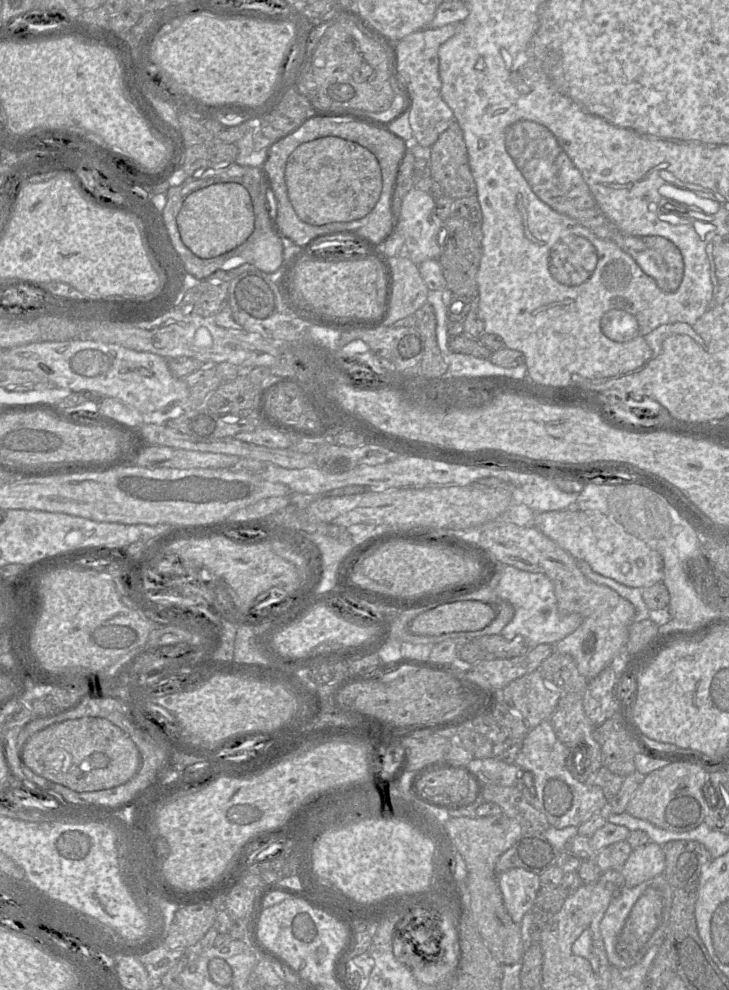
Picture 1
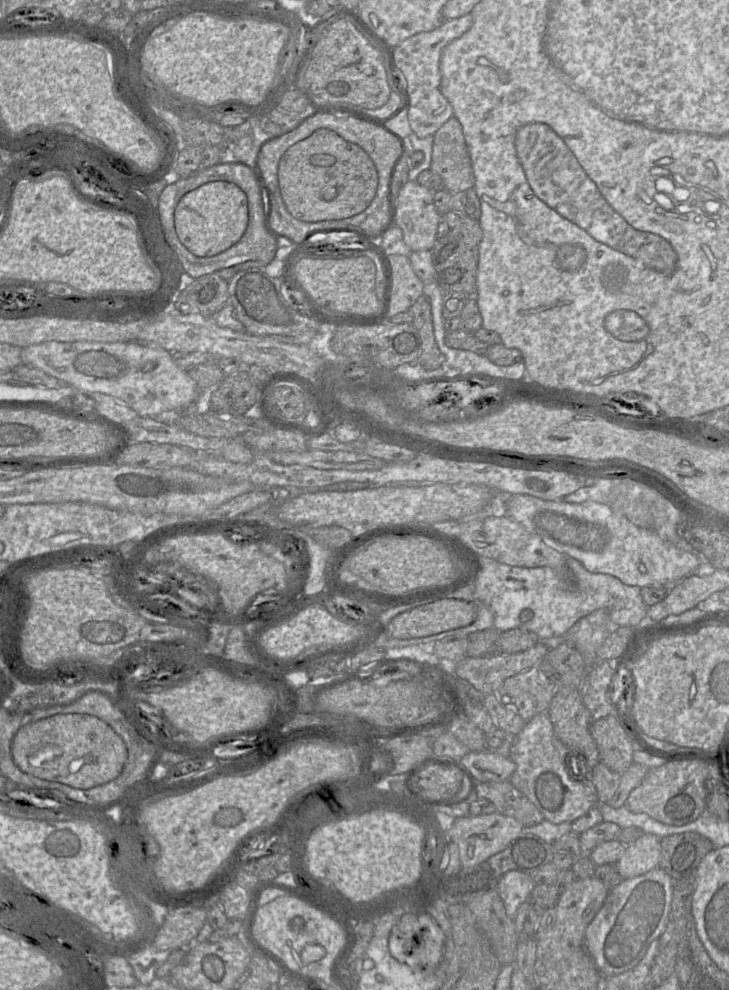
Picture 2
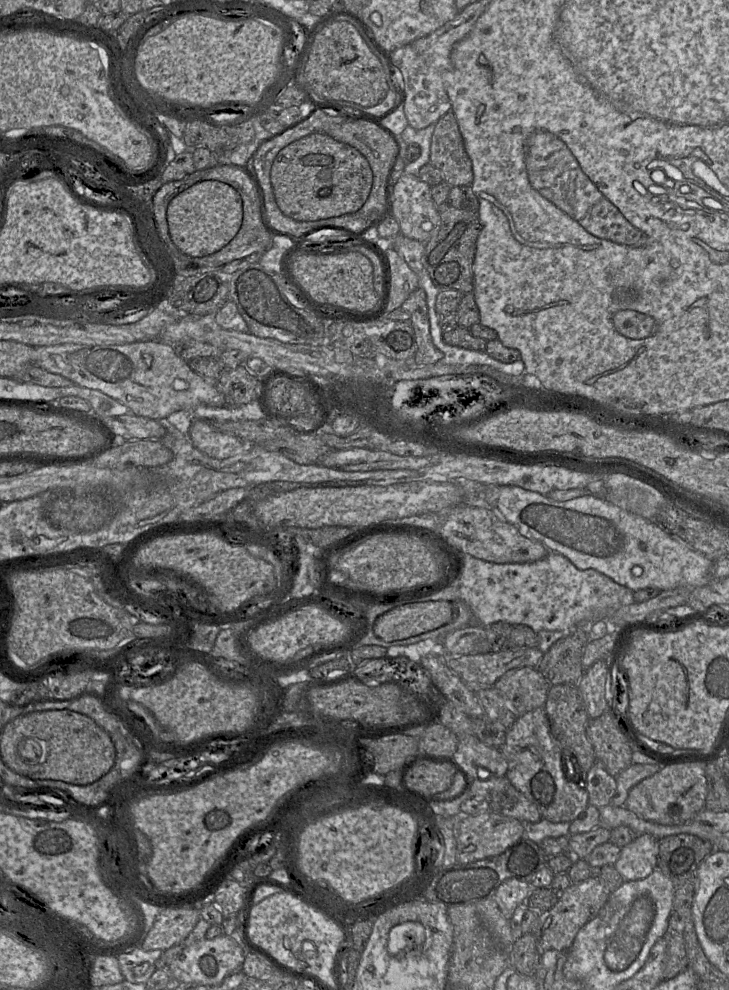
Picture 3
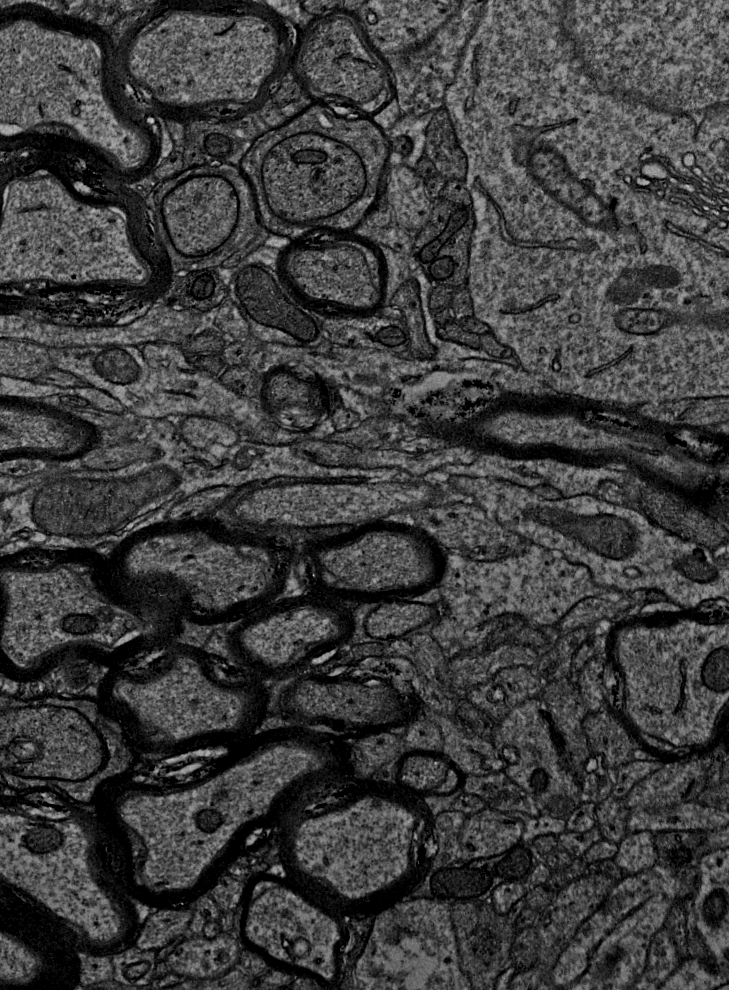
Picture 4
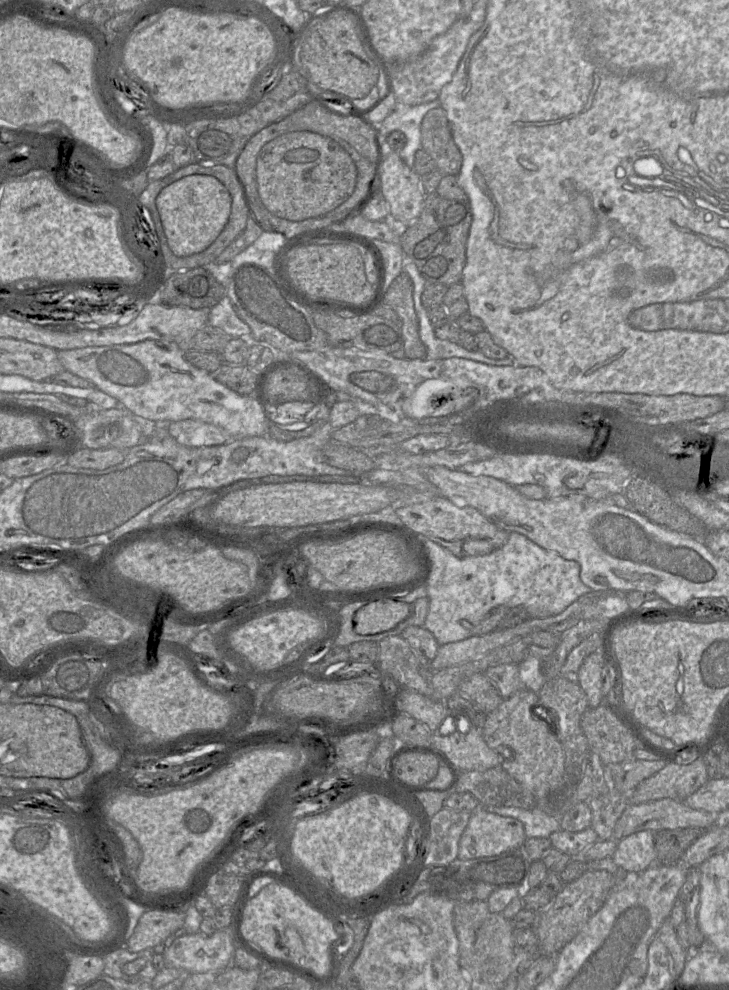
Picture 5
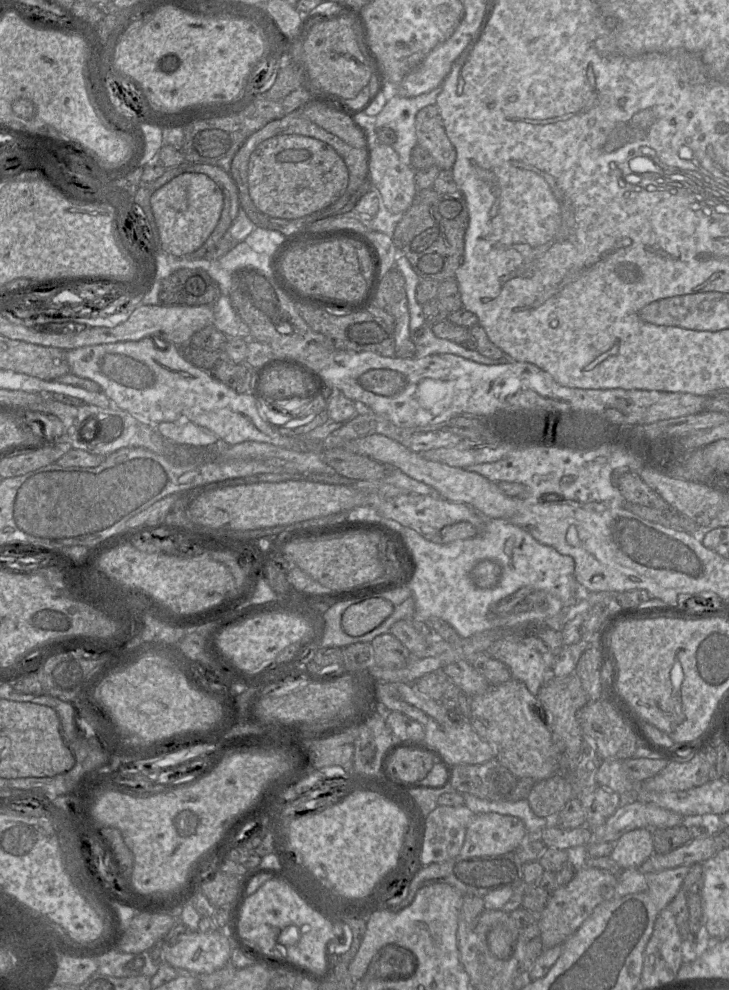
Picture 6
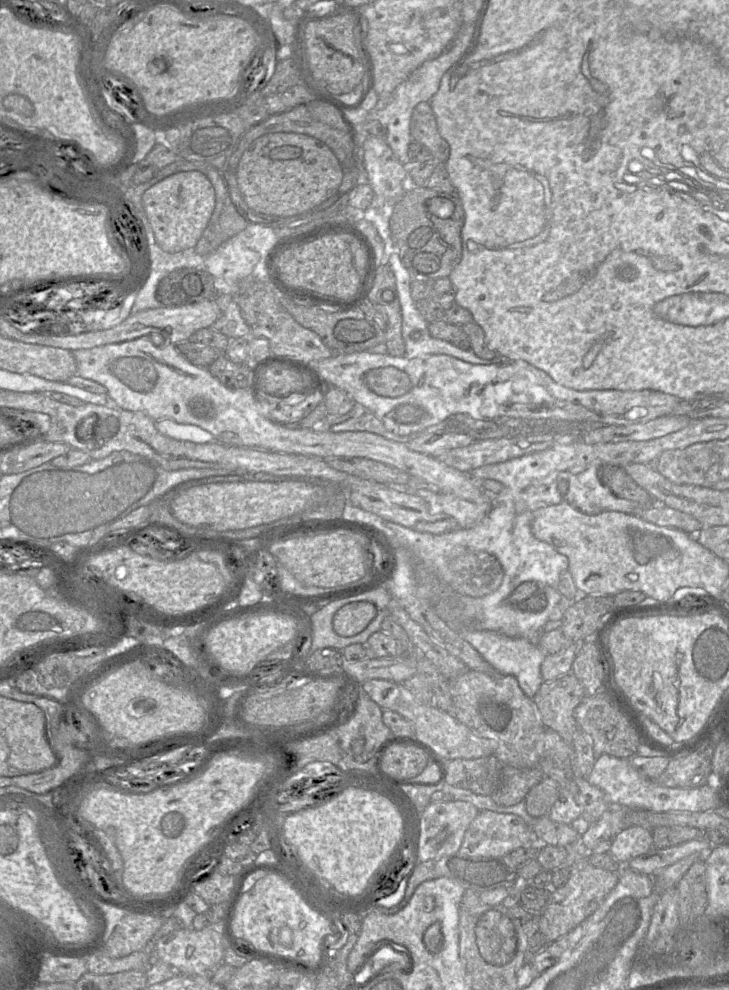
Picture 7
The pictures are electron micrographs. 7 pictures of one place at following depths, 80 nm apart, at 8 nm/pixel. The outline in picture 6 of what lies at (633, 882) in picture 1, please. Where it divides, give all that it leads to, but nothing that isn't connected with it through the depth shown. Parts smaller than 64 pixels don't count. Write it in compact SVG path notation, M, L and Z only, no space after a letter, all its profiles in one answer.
M636 828L624 833L615 843L610 857L621 868L641 868L654 853L652 831L648 828Z

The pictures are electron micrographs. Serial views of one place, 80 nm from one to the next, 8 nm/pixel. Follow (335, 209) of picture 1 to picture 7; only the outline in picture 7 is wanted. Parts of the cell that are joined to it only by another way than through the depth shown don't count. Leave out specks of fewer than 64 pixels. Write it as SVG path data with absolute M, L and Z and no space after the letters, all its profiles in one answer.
M293 132L268 133L254 140L240 158L236 180L240 198L253 211L291 217L306 212L337 193L343 168L320 140Z

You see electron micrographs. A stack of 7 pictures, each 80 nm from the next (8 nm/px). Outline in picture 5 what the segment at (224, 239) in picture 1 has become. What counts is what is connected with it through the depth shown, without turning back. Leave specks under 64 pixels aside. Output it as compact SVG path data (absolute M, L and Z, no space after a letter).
M211 175L185 176L164 187L156 197L168 247L178 257L187 257L208 248L226 226L231 213L231 195L222 182Z

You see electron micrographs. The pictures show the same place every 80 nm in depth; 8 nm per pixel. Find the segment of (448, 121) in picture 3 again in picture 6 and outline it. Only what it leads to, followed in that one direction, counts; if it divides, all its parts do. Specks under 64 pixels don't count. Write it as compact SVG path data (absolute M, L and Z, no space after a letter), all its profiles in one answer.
M436 105L423 107L416 115L417 143L434 158L441 170L451 170L456 161L456 150L448 138Z

